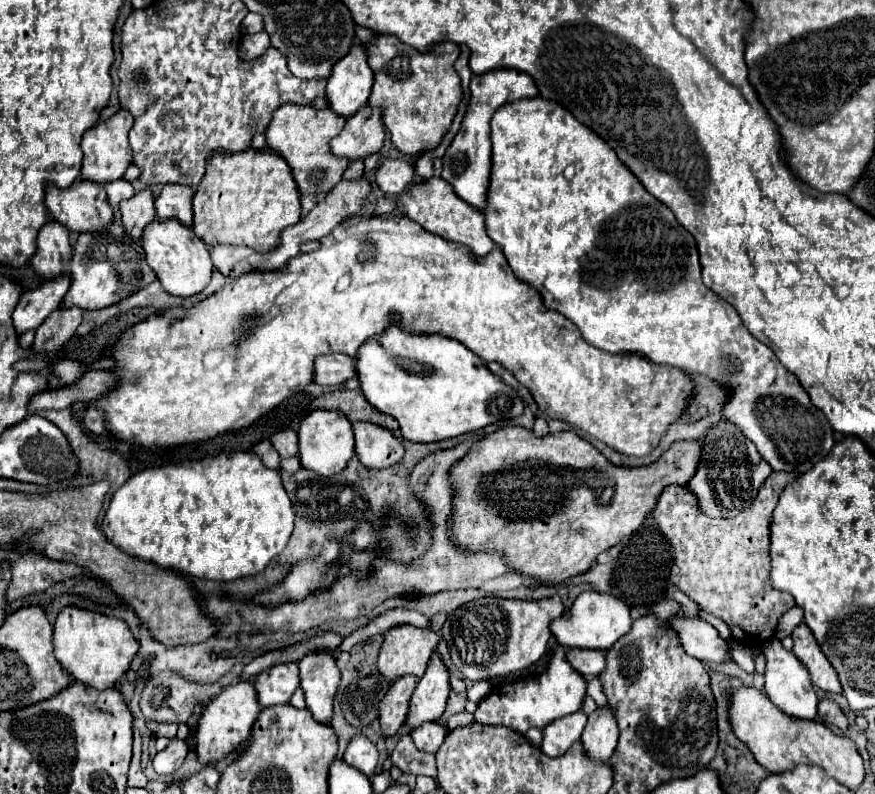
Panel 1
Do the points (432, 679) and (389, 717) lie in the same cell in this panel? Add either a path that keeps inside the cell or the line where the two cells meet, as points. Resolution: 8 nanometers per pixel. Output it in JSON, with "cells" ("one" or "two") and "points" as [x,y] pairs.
{"cells":"two","points":[[404,724],[408,714],[409,702],[411,696],[413,695],[413,692],[415,691],[415,688],[417,687],[418,679]]}

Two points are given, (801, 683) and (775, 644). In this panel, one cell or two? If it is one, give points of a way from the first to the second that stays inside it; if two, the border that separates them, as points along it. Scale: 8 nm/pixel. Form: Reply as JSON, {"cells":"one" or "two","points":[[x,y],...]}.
{"cells":"one","points":[[801,680]]}

